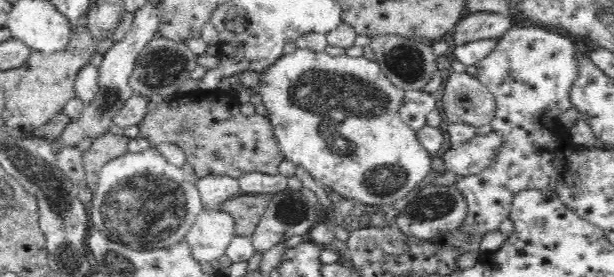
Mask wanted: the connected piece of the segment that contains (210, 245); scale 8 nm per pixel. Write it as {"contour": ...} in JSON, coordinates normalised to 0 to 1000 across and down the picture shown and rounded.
{"contour":[[[326,755],[300,859],[324,942],[355,939],[383,852],[379,776],[360,758]]]}

